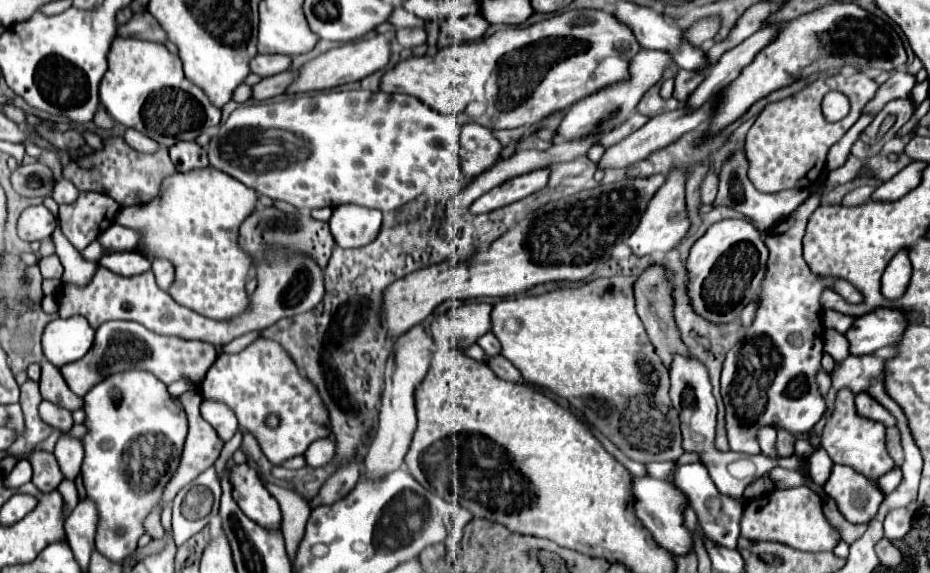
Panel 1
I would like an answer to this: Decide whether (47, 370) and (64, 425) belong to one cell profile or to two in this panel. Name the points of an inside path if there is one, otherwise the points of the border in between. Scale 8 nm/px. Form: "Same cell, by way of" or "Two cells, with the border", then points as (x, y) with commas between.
Two cells, with the border (42, 400), (50, 401), (51, 403), (54, 403), (55, 405), (63, 407), (63, 409), (67, 409), (67, 411), (72, 412)

